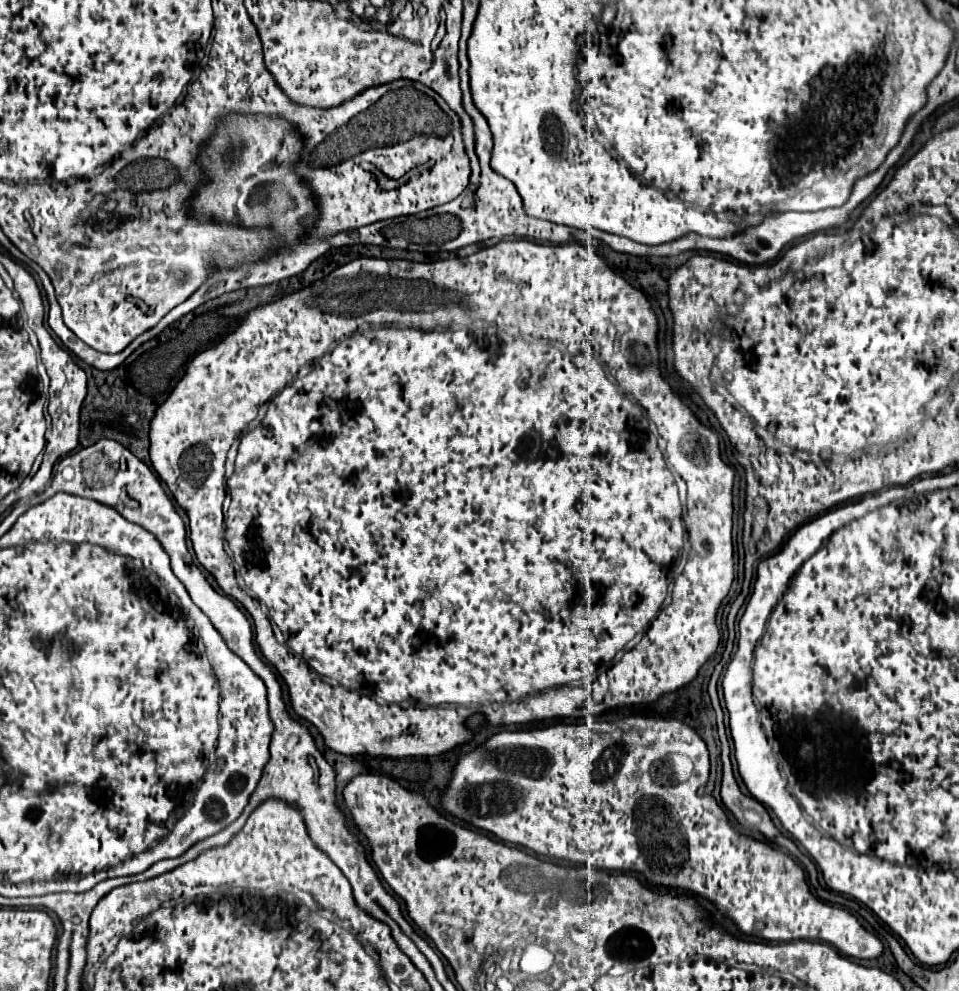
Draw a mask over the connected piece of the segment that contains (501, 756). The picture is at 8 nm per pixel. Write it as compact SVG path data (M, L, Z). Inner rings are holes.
M629 715L625 719L613 721L613 723L577 723L577 725L553 725L547 729L533 729L533 731L503 731L493 735L487 743L483 743L481 747L477 747L475 751L463 755L453 771L453 779L443 795L443 809L447 813L451 813L453 817L467 821L479 829L485 829L493 835L497 835L501 841L509 841L513 845L521 845L527 847L535 853L541 855L549 855L549 857L557 857L557 859L565 859L571 863L589 863L591 867L601 867L601 869L609 869L609 871L639 871L641 875L645 875L645 879L649 879L653 885L657 887L677 887L681 891L691 891L697 895L703 895L707 899L711 899L723 913L727 913L743 933L747 935L755 935L759 939L767 939L767 941L795 941L795 939L803 939L803 941L823 941L829 943L833 947L837 947L841 953L855 957L855 959L875 959L883 953L883 943L869 933L867 929L863 929L863 925L857 921L857 917L841 906L829 903L823 903L821 899L817 899L815 895L811 895L809 885L805 881L805 873L803 869L791 859L789 853L775 849L763 841L757 841L749 835L741 835L731 827L731 821L725 813L725 809L717 803L713 795L707 793L699 793L699 787L707 785L709 779L710 759L707 745L703 743L703 739L685 723L677 721L677 719L663 719L663 717L645 717L645 715ZM677 755L687 757L693 765L691 771L687 775L677 775L675 769L675 759Z

